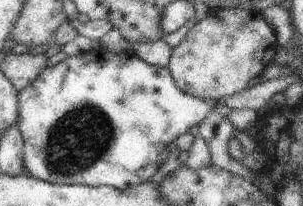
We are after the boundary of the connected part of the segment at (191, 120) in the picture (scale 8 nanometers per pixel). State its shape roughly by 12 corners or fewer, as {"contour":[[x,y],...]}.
{"contour":[[103,48],[18,99],[26,173],[119,190],[216,103]]}

